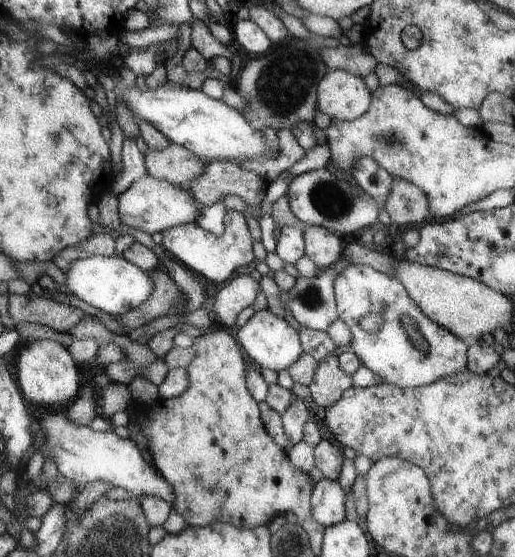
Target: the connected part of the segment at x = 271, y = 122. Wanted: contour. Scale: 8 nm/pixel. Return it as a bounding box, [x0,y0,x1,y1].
[231,44,327,145]

